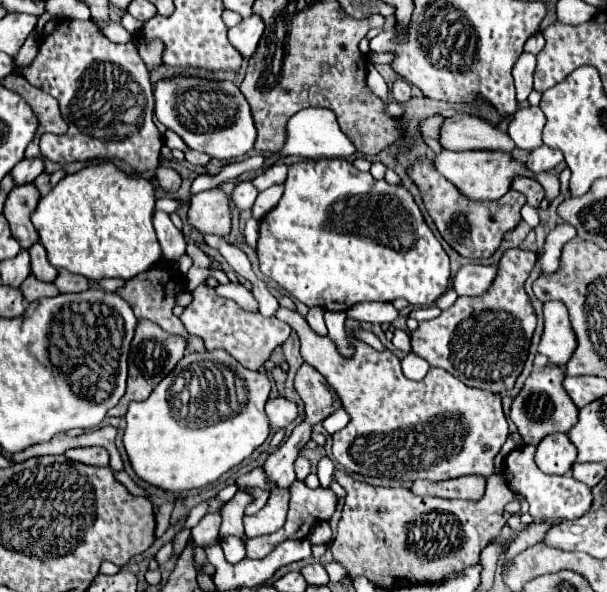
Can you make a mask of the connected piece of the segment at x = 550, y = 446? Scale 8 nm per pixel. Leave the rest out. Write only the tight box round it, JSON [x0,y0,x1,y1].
[536,433,576,475]

